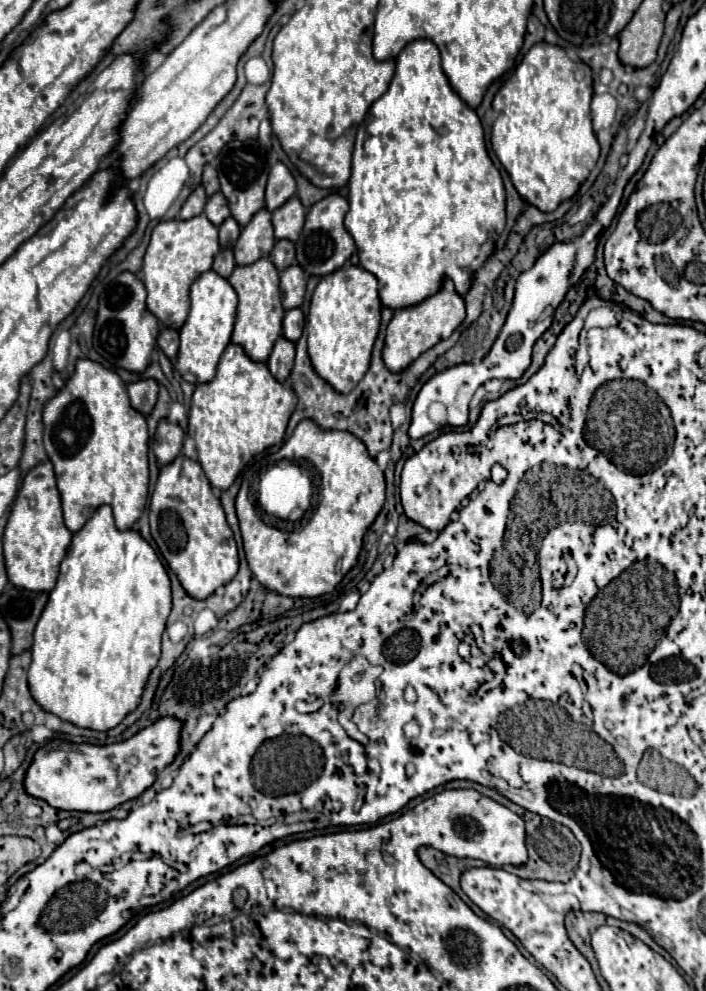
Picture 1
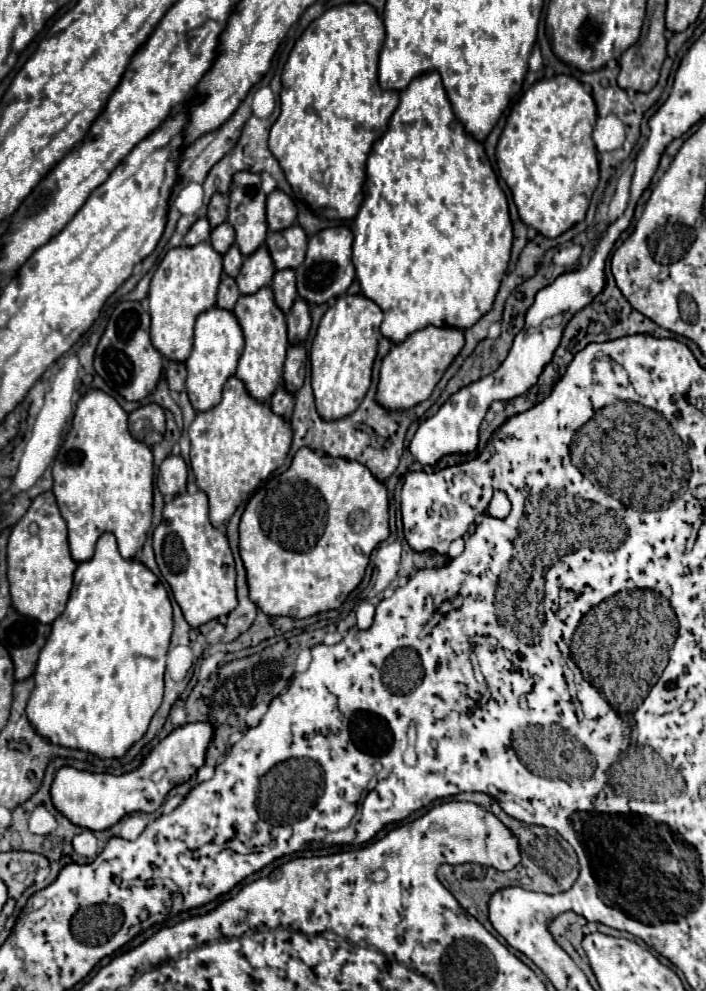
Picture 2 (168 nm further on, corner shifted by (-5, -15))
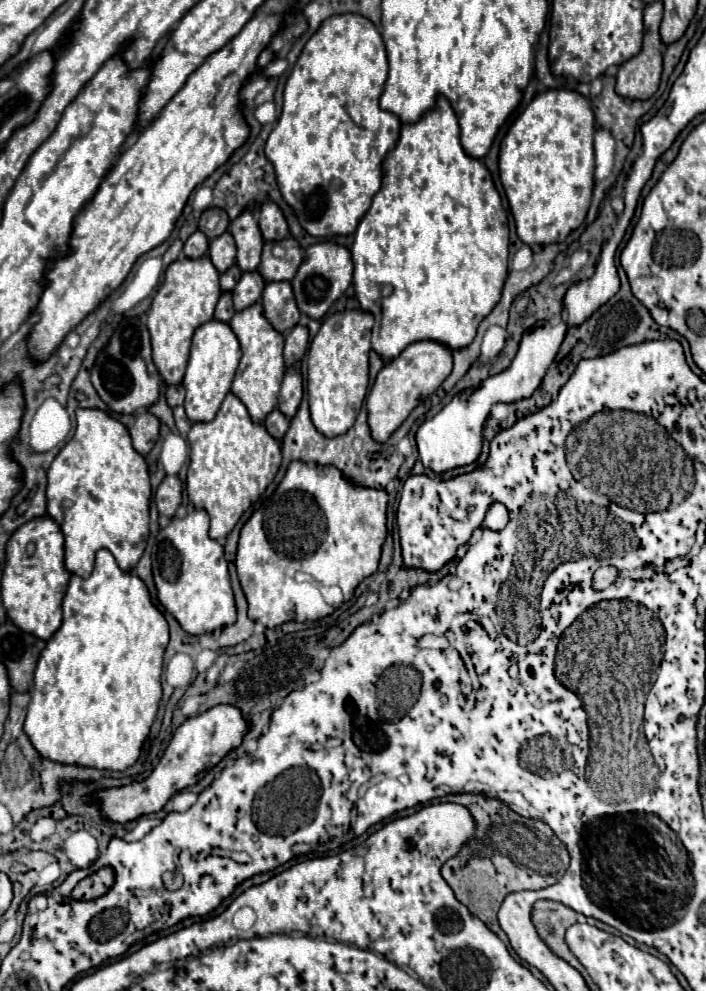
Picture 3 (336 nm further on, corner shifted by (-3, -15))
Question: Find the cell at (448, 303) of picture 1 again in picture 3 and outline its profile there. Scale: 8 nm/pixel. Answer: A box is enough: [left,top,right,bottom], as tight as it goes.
[366,341,452,443]

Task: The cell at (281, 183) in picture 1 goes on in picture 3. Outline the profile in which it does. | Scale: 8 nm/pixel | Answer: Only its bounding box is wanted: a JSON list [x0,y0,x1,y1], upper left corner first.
[258,201,288,243]

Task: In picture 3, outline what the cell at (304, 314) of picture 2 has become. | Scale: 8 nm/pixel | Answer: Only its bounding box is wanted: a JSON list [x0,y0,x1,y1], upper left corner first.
[284,325,308,367]

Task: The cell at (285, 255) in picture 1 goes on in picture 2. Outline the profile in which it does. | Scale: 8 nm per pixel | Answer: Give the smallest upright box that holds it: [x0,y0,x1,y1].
[272,269,296,311]

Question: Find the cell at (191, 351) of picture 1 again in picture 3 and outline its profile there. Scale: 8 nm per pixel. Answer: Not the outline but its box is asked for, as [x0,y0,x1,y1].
[182,321,242,423]

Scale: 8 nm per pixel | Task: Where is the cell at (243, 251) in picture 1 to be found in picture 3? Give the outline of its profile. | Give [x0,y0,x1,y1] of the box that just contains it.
[232,273,264,311]

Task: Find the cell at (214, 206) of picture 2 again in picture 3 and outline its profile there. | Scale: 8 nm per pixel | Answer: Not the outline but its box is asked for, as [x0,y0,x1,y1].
[198,207,230,239]

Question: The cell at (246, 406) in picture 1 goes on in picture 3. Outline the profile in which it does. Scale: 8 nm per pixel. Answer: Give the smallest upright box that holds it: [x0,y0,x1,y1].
[186,393,282,539]

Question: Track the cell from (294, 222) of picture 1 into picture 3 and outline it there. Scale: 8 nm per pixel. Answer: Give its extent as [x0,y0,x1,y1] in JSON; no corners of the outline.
[260,237,302,283]

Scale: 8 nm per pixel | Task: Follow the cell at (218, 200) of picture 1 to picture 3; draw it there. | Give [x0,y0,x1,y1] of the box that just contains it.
[208,231,236,273]

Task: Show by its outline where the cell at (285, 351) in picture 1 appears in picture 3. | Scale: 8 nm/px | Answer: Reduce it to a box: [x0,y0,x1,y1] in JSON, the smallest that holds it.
[264,409,290,441]

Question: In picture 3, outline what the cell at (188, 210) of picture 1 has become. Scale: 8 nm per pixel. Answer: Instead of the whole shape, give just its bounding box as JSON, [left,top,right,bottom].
[184,231,208,259]

